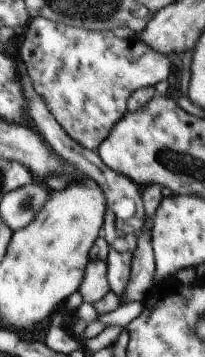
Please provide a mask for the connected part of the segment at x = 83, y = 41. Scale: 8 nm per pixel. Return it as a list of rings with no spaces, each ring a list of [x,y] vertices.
[[[45,17],[29,22],[19,57],[63,130],[77,144],[94,151],[99,150],[109,132],[126,116],[131,94],[143,86],[155,86],[171,74],[169,58],[155,52],[143,40],[121,40],[111,31],[75,28]]]

